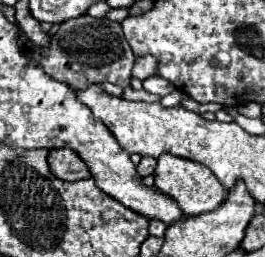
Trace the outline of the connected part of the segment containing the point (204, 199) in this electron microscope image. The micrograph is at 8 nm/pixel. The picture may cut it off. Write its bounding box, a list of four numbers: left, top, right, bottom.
[154,152,226,216]

